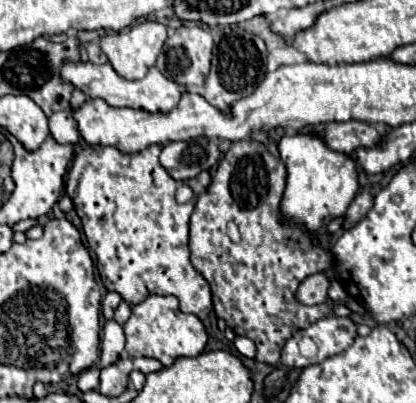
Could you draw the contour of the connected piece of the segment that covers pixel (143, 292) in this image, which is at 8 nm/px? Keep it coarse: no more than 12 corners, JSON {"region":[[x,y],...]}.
{"region":[[155,144],[87,146],[65,188],[103,286],[177,296],[203,320],[189,260],[197,198]]}

